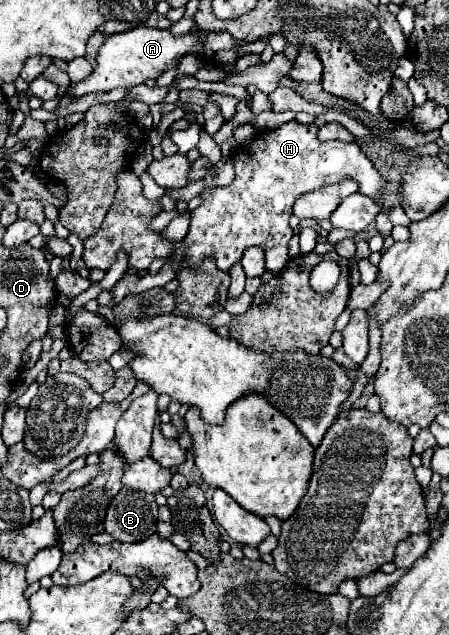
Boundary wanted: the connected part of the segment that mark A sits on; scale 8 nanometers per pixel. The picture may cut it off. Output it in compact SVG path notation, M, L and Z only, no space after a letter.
M135 27L125 33L115 33L105 39L101 45L91 75L79 83L69 83L67 91L73 93L73 97L81 97L91 91L111 91L115 87L135 87L145 83L149 77L157 79L163 71L177 65L179 59L187 53L197 53L199 49L199 37L195 33L185 35L171 35L167 29L153 29L153 27Z

